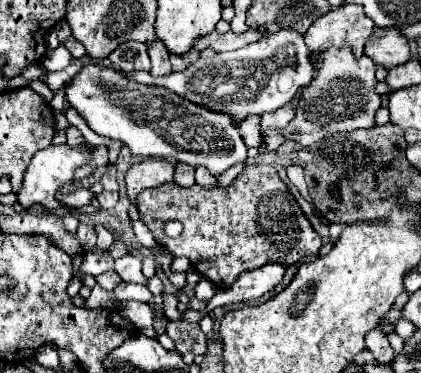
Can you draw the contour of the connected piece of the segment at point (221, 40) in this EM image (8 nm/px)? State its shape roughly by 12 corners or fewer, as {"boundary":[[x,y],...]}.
{"boundary":[[258,30],[244,34],[202,36],[194,50],[212,48],[216,52],[238,50],[246,44],[258,42],[268,34]]}

